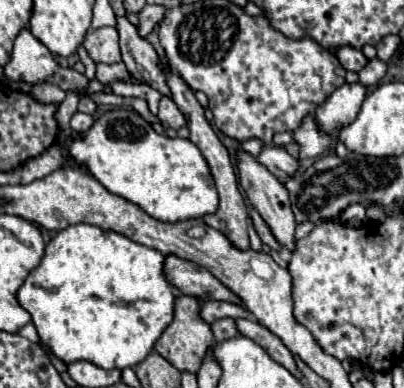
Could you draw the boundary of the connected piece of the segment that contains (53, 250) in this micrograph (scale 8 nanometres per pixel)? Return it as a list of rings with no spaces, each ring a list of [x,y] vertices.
[[[75,224],[75,226],[69,226],[61,232],[57,232],[57,236],[47,244],[45,248],[45,256],[41,260],[41,264],[31,270],[31,274],[27,276],[27,280],[23,282],[23,286],[19,288],[17,292],[17,300],[19,304],[31,314],[33,318],[33,324],[37,326],[37,332],[39,332],[39,340],[41,344],[49,346],[51,352],[61,358],[65,364],[69,362],[79,362],[79,360],[87,360],[87,362],[93,362],[105,370],[109,368],[129,368],[129,366],[137,366],[141,360],[147,358],[147,354],[153,350],[157,338],[163,334],[163,330],[171,324],[173,320],[173,302],[175,302],[175,288],[167,282],[165,278],[165,272],[163,272],[163,264],[165,264],[165,256],[153,248],[147,248],[143,244],[137,244],[133,240],[129,240],[127,236],[123,234],[117,234],[117,232],[103,232],[101,228],[97,226],[91,226],[91,224]]]

